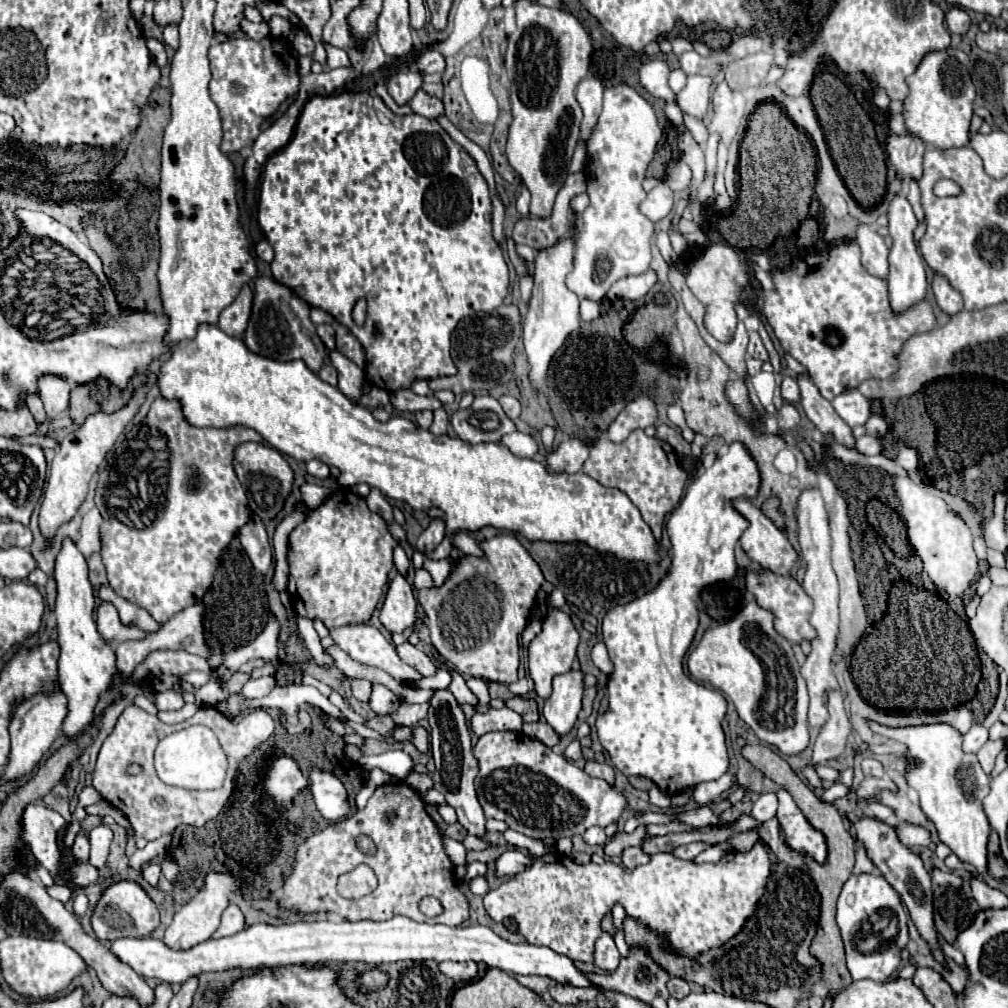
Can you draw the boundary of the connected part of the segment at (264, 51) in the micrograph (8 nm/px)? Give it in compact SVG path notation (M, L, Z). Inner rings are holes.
M232 37L224 43L212 43L208 57L212 67L210 97L220 109L224 127L222 151L240 151L256 141L262 121L270 117L286 97L298 93L296 57L282 39L274 37L266 37L262 41L254 41L250 37Z

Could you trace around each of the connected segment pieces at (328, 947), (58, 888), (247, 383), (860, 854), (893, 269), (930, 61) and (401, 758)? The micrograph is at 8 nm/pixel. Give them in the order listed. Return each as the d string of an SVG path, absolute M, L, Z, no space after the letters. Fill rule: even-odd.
M396 915L388 921L358 921L350 923L346 919L326 919L326 921L298 921L268 925L256 923L244 927L242 931L202 941L186 951L174 951L166 947L160 939L116 939L110 943L110 951L124 963L128 963L142 977L156 977L170 985L186 983L190 977L200 973L220 973L230 969L258 969L258 967L276 967L290 963L344 963L344 961L362 961L368 965L384 965L396 961L476 961L486 963L488 967L498 967L514 975L546 975L558 983L568 983L574 987L586 987L590 981L574 967L574 963L554 953L548 947L536 947L530 943L508 943L498 937L492 929L484 925L470 927L448 927L448 925L428 925L416 923L408 917Z
M56 884L52 887L47 888L47 892L50 896L60 900L63 903L66 903L72 899L71 888L67 885Z
M200 325L192 341L182 341L174 347L170 361L160 369L158 377L160 393L166 399L178 399L186 419L196 427L230 427L242 423L256 429L262 439L284 455L298 461L320 459L326 465L334 465L340 475L342 487L354 487L368 483L388 495L390 499L402 499L412 509L426 511L430 503L444 511L446 534L438 547L428 555L430 559L445 559L450 556L452 546L449 535L454 531L480 531L482 527L496 527L514 531L528 541L550 541L550 543L586 543L600 553L612 553L618 559L660 563L660 541L654 537L650 527L642 521L640 511L632 501L618 489L602 487L586 473L550 473L546 463L534 459L514 457L508 447L500 443L470 445L458 437L434 435L428 429L418 427L410 419L400 415L390 417L386 423L376 421L372 413L348 399L338 387L322 381L314 371L298 361L278 363L246 349L242 339L226 335L218 325Z
M858 843L856 845L856 865L854 865L854 873L858 875L858 873L870 873L870 871L874 871L874 863L866 857L864 847Z
M896 193L888 205L888 221L890 221L890 237L892 247L888 255L890 263L890 275L888 275L888 291L890 291L890 303L894 311L902 311L926 295L926 271L924 271L924 259L918 253L916 241L914 241L914 229L918 225L918 219L908 203L908 199L902 193Z
M930 51L922 57L916 73L906 79L910 87L910 95L904 99L906 129L938 149L964 147L970 139L968 127L972 119L972 103L976 97L968 69L970 57L964 51L956 51L954 57L958 63L946 63L948 51Z
M388 751L388 753L382 753L382 755L372 755L372 757L360 757L358 759L360 767L364 769L382 769L384 773L390 773L398 779L406 779L406 775L414 769L414 763L412 759L402 753L402 751Z

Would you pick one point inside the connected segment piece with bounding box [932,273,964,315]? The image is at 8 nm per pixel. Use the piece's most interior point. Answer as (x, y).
(948, 300)

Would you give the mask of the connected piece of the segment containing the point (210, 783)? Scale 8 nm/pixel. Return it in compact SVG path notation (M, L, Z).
M188 727L180 733L164 737L156 747L156 771L168 785L184 789L216 789L222 786L227 768L226 755L218 743L218 737L206 727Z

